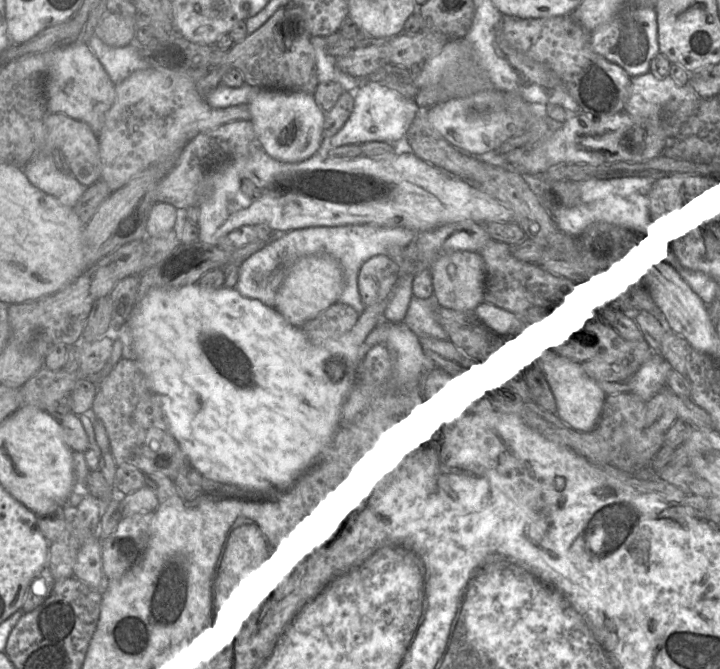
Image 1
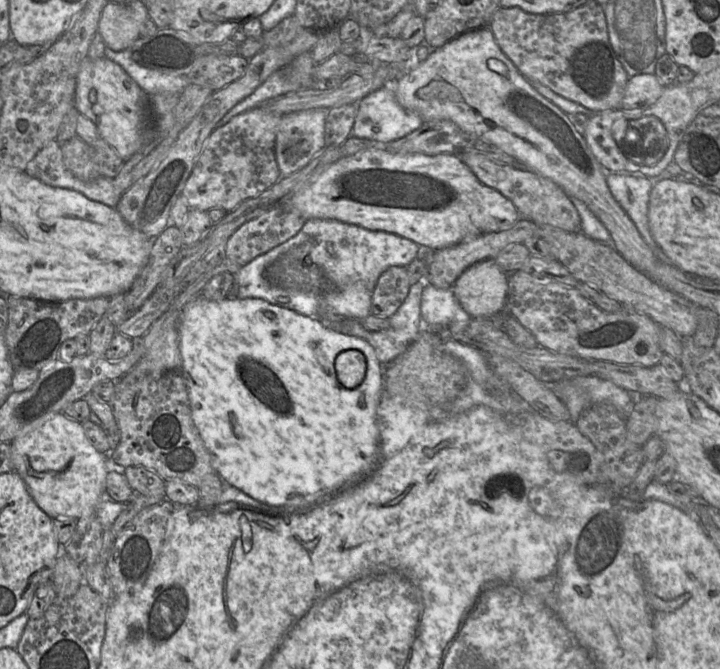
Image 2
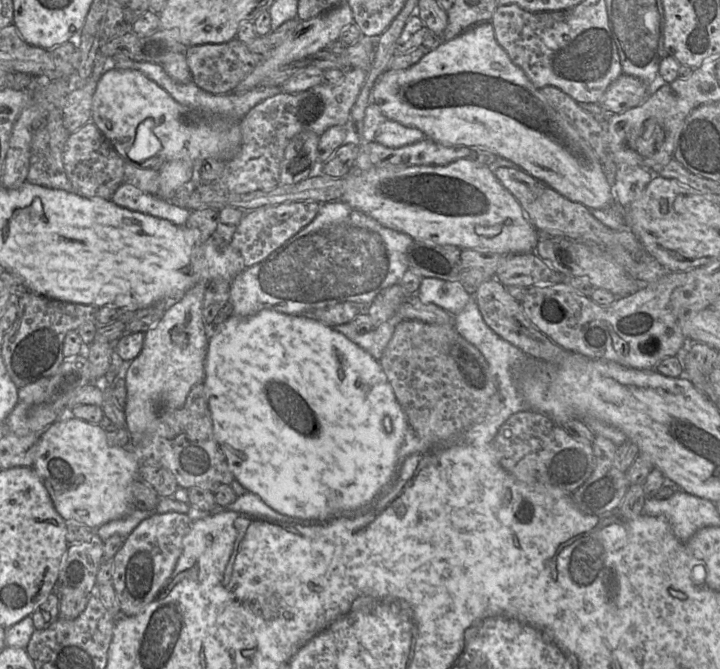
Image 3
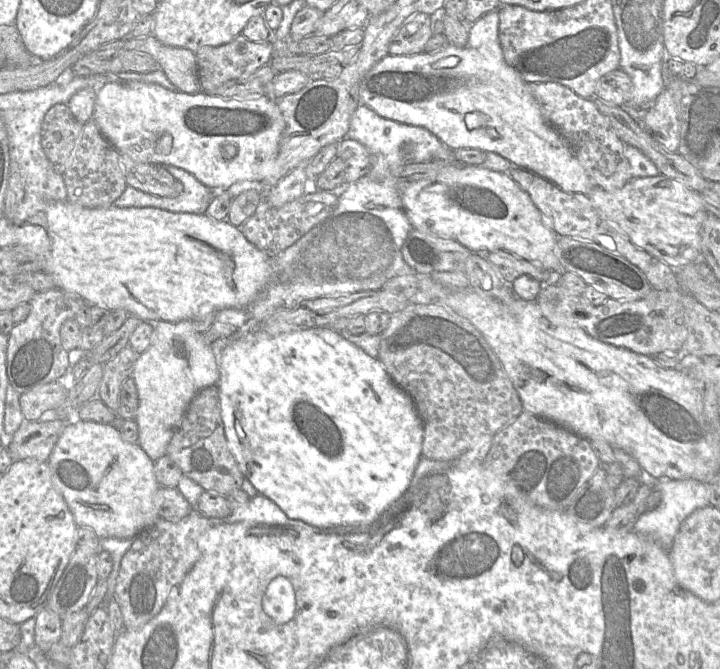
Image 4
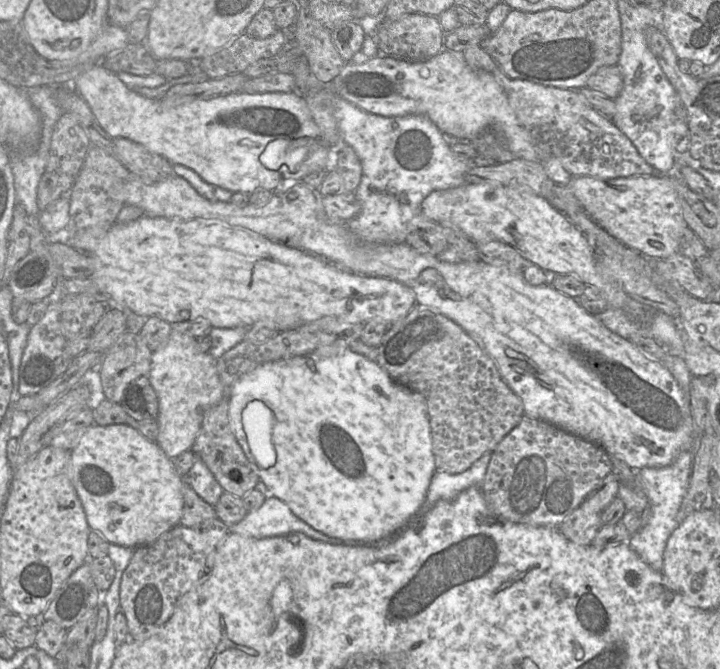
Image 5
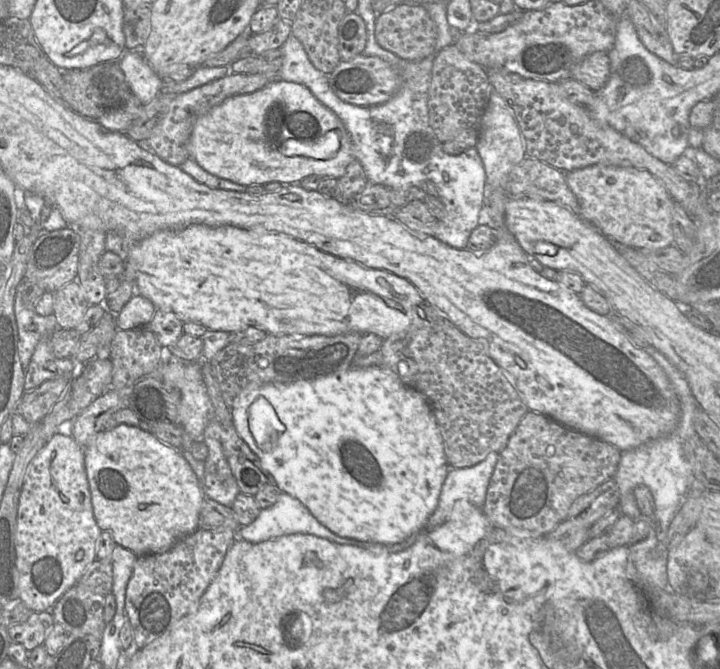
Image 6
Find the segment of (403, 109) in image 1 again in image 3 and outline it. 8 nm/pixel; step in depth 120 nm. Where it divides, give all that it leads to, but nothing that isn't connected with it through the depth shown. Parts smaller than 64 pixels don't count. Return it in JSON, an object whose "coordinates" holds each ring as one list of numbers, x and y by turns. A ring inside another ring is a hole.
{"coordinates":[[373,102,365,109,362,132,364,142,377,142,389,148,399,148,425,137,419,129,387,118]]}

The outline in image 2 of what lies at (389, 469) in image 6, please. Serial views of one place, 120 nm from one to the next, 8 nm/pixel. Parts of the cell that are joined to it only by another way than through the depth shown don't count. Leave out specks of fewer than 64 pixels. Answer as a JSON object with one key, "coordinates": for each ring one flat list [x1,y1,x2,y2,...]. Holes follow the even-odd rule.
{"coordinates":[[199,296,182,310,179,321,179,352,179,371,186,381,192,418,212,457,213,467,225,485,238,488,265,507,288,515,291,511,287,509,308,507,322,497,329,497,328,495,354,484,377,469,381,458,377,408,384,388,384,370,374,348,366,340,337,332,317,317,299,314,261,298,225,298,214,301],[347,350,358,350,366,359,365,377,354,389,343,387,335,371,337,356]]}

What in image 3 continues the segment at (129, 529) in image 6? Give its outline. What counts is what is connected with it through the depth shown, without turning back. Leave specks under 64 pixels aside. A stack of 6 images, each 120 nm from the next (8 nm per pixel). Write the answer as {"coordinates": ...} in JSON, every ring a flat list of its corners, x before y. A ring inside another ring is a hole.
{"coordinates":[[76,417,57,420,42,432,33,464,62,518,85,524,93,529,109,521,121,519,131,510,138,510,131,506,131,485,134,480,139,479,139,466,140,463,131,451,130,443,122,448,110,446,103,427]]}

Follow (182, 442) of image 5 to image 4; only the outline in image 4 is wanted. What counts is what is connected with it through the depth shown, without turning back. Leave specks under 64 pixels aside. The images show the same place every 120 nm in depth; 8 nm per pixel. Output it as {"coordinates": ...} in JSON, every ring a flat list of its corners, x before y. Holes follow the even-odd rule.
{"coordinates":[[182,319,151,323,154,324,151,343,139,355,131,377,136,384,139,397,137,414,134,419,138,425,139,432,137,444,154,462,166,455,172,436,195,395,206,387,217,385,219,380,219,358,215,356,212,346,203,340,202,334,195,330,193,320]]}

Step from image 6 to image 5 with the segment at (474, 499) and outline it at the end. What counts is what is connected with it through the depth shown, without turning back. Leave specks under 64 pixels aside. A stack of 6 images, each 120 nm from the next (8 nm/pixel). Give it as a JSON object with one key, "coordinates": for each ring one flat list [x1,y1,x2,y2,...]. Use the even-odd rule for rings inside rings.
{"coordinates":[[485,453,460,473,435,472,427,492,426,504,438,507,443,502,452,502,469,488,481,487,491,456,492,453]]}

